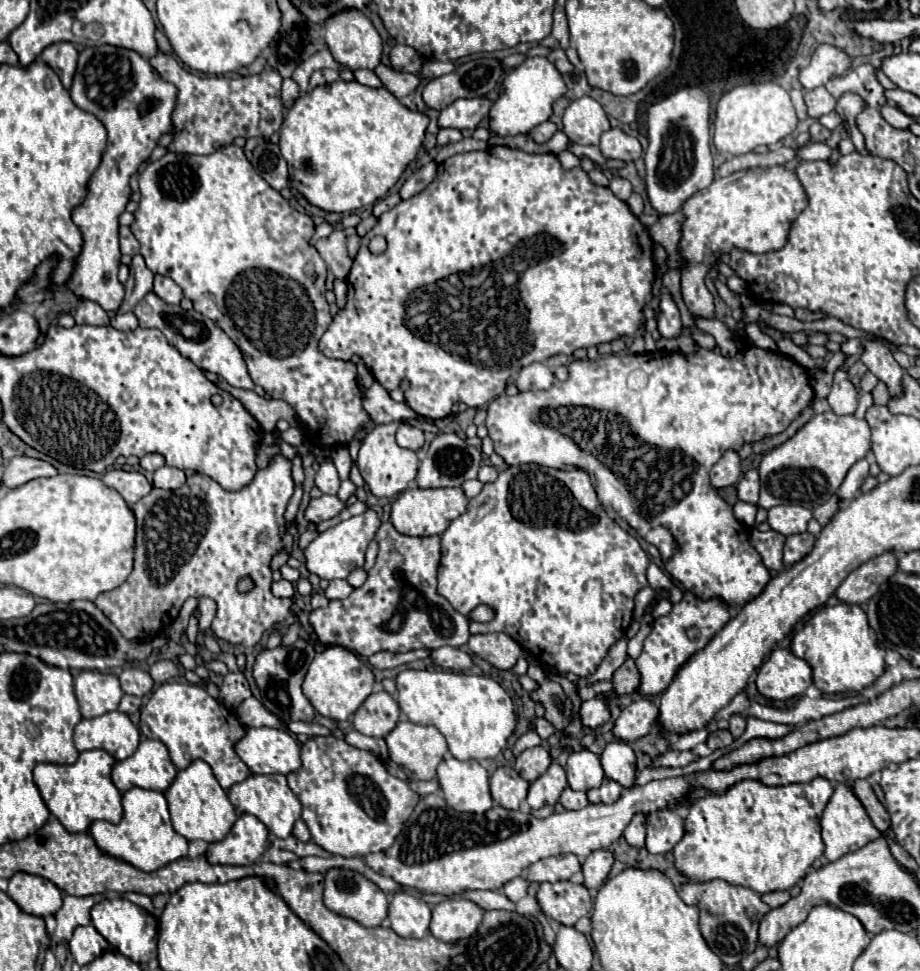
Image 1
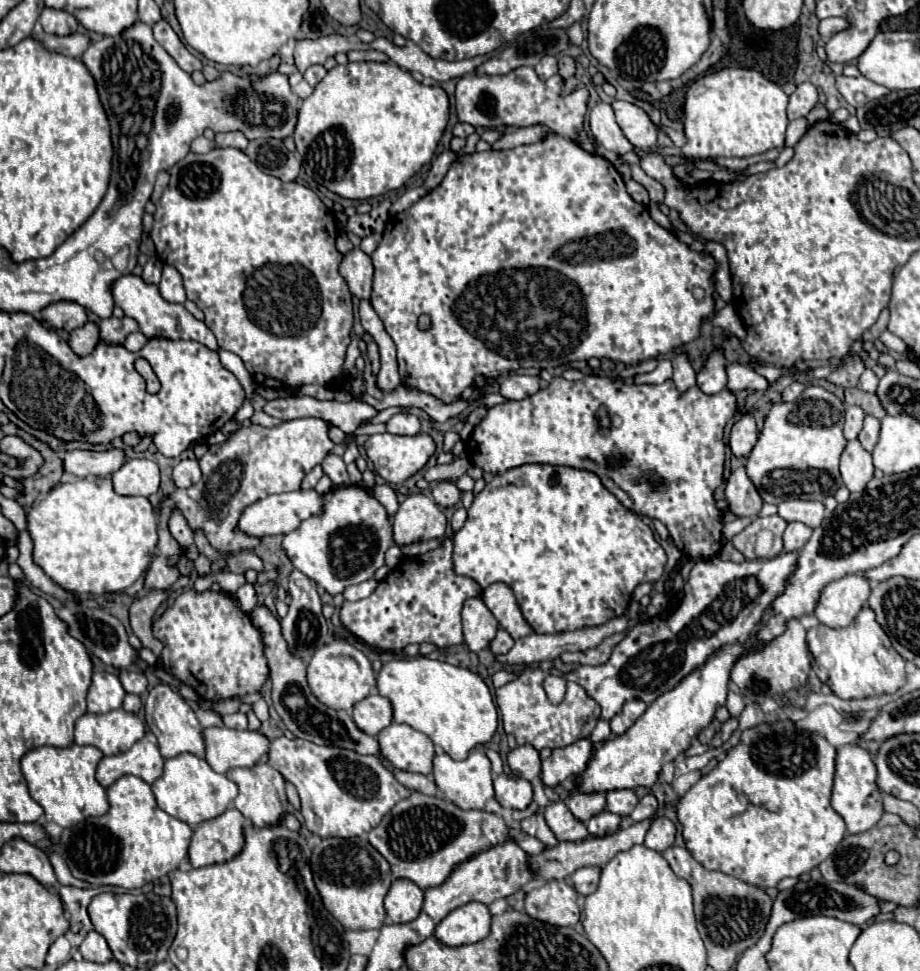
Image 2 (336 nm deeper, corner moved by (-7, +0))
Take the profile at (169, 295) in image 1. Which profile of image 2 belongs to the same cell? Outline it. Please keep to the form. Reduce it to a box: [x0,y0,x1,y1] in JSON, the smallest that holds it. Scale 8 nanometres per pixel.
[159,265,185,303]

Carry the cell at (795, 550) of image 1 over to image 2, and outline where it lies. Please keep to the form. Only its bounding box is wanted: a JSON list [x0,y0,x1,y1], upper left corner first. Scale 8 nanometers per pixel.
[783,523,811,553]

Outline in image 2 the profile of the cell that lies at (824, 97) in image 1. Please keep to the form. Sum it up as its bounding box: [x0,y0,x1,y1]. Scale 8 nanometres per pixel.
[787,83,817,119]

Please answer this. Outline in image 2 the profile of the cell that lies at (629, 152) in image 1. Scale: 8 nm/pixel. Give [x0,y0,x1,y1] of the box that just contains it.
[611,101,657,151]

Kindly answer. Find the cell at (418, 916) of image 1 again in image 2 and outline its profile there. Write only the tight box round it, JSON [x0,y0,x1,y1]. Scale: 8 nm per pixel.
[385,879,423,923]

